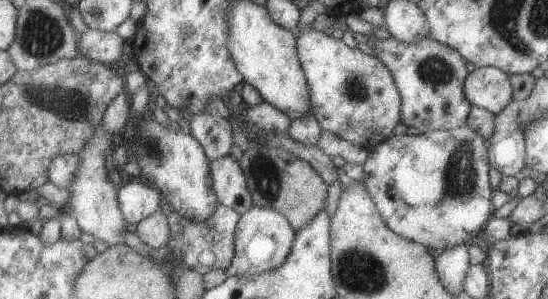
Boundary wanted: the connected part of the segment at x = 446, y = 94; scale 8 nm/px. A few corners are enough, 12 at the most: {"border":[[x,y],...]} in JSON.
{"border":[[430,36],[372,48],[393,74],[403,124],[465,126],[469,70]]}

